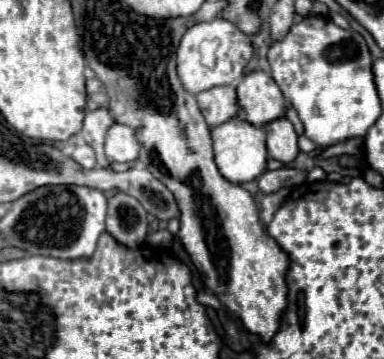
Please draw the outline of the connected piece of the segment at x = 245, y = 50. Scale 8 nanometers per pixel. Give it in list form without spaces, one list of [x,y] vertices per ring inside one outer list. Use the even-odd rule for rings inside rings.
[[[215,18],[211,22],[199,22],[183,34],[181,44],[177,48],[177,72],[183,82],[183,88],[191,94],[197,94],[213,86],[233,84],[237,78],[243,76],[243,68],[247,66],[251,56],[253,56],[251,38],[243,34],[233,22],[225,18]]]

